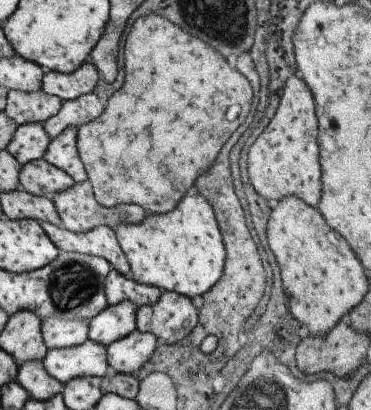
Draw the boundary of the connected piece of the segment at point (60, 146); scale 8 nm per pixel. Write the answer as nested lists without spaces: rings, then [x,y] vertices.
[[[68,126],[59,136],[51,140],[43,158],[53,166],[64,170],[75,183],[88,180],[83,161],[76,148],[76,126]]]

